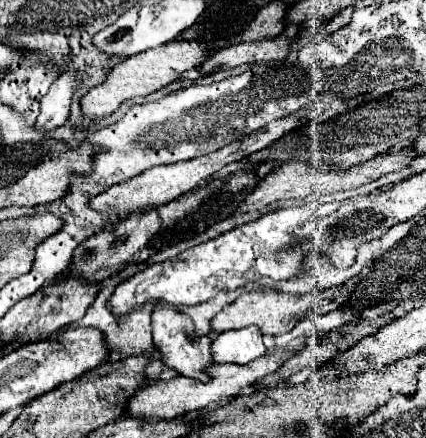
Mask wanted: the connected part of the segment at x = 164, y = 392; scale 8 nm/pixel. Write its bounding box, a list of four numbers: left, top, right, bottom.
[129,331,321,421]

